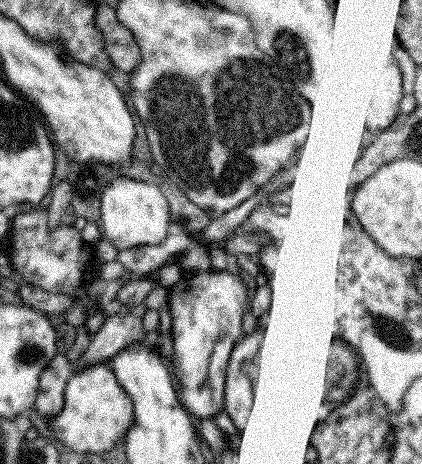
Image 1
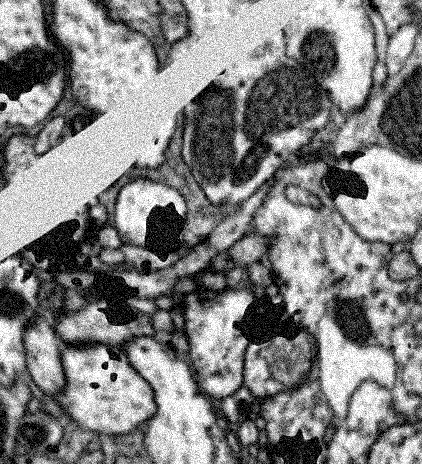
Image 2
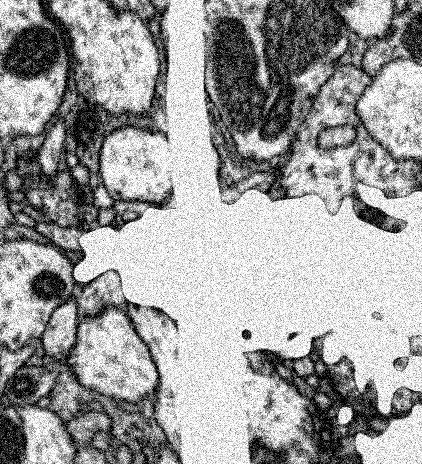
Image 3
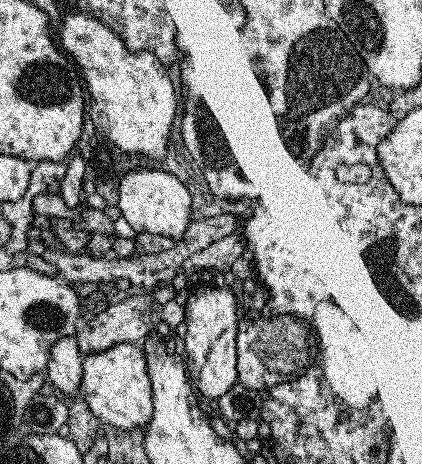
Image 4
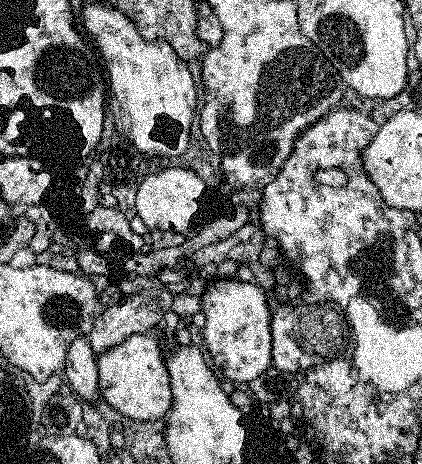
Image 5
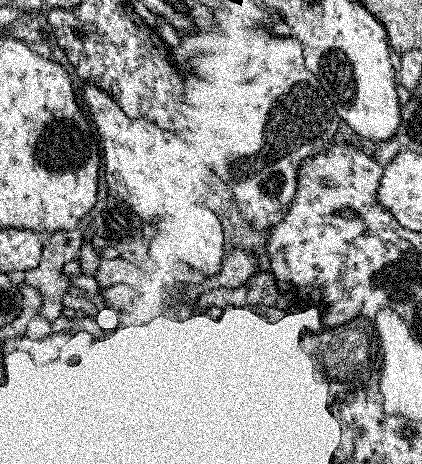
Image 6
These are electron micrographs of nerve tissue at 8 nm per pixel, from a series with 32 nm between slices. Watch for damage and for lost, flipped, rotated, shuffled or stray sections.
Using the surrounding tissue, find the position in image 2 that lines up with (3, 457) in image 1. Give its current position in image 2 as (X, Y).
(5, 428)

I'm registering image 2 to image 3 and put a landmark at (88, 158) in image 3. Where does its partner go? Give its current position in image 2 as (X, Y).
(106, 203)

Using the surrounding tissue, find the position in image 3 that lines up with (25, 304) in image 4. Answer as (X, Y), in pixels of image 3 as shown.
(32, 274)

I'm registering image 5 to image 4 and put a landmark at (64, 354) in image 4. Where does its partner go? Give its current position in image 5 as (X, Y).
(79, 350)

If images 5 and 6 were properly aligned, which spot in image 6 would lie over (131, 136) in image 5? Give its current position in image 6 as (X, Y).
(127, 196)

